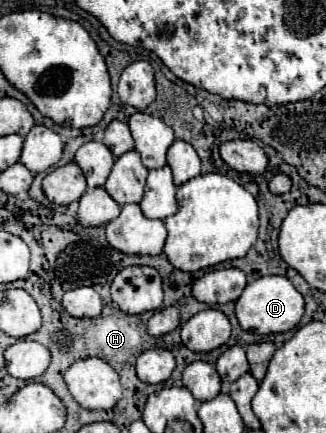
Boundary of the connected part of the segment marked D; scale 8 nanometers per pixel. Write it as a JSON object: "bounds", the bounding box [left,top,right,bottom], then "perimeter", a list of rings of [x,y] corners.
{"bounds":[235,275,305,335],"perimeter":[[[267,275],[251,281],[235,303],[239,325],[245,331],[257,331],[261,335],[293,329],[301,321],[303,309],[305,309],[303,295],[293,287],[293,283],[285,275]]]}

